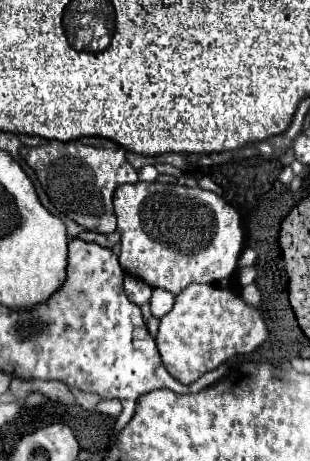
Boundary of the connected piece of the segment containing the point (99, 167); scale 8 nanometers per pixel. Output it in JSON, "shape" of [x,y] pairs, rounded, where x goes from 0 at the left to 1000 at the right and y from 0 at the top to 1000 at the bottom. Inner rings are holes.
{"shape":[[[258,297],[219,310],[155,306],[148,315],[97,319],[97,323],[71,319],[65,336],[110,367],[129,401],[142,406],[168,445],[194,462],[206,462],[213,471],[226,471],[284,501],[310,501],[310,505],[374,501],[374,466],[361,445],[368,410],[394,397],[445,393],[439,367],[406,349],[400,319],[335,297]],[[265,458],[277,466],[258,466]]]}

